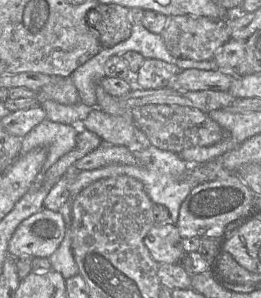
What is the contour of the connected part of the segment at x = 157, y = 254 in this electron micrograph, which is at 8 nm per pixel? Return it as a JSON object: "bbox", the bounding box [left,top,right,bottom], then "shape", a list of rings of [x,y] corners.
{"bbox":[144,224,184,263],"shape":[[[155,224],[144,238],[152,258],[157,263],[179,263],[184,249],[178,228],[174,224]]]}

